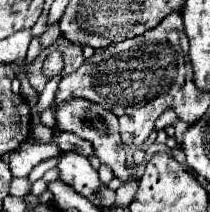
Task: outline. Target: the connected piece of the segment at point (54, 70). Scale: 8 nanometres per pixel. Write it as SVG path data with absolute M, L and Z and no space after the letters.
M56 50L56 52L50 52L44 60L44 66L42 66L42 74L46 74L48 78L60 74L64 68L64 60L62 60L62 54Z

